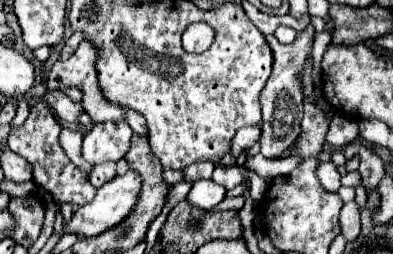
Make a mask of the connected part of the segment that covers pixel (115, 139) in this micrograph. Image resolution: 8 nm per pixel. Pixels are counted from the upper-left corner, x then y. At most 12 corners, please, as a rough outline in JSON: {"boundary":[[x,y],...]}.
{"boundary":[[101,122],[83,138],[89,164],[117,162],[133,130],[125,122]]}

